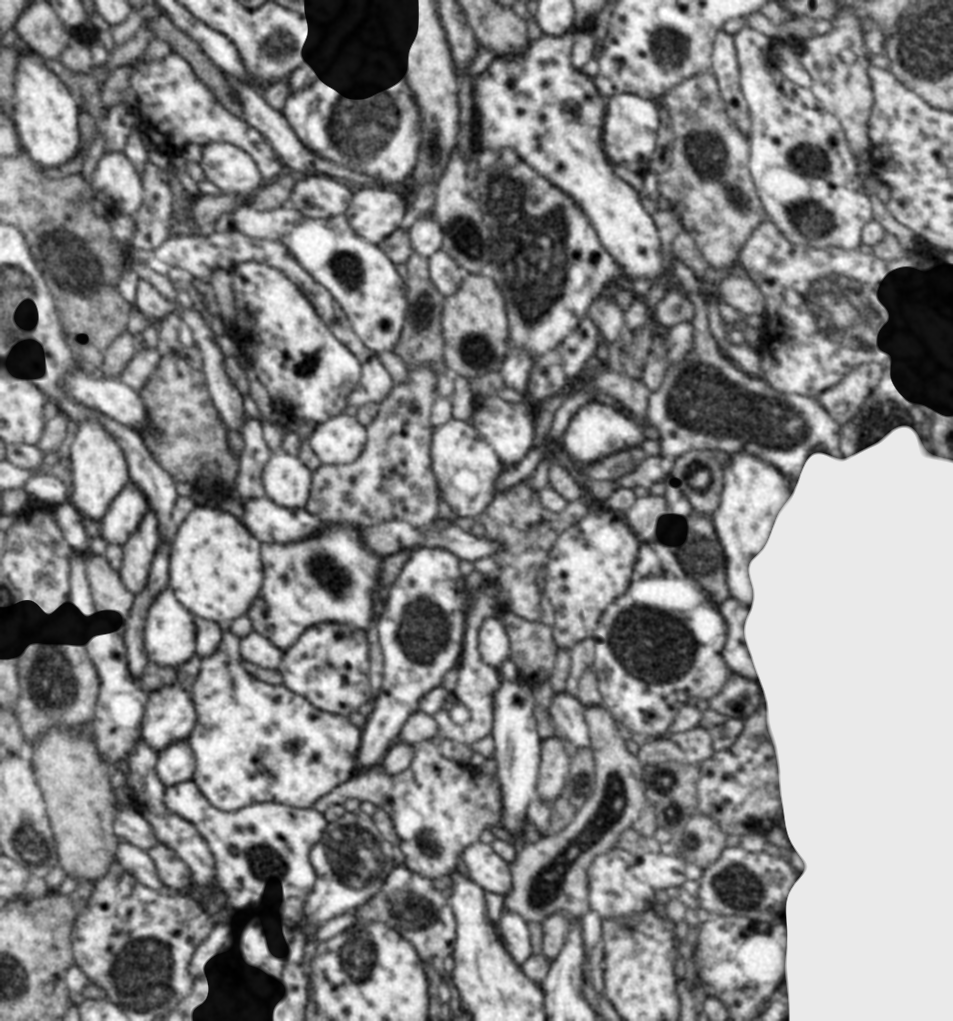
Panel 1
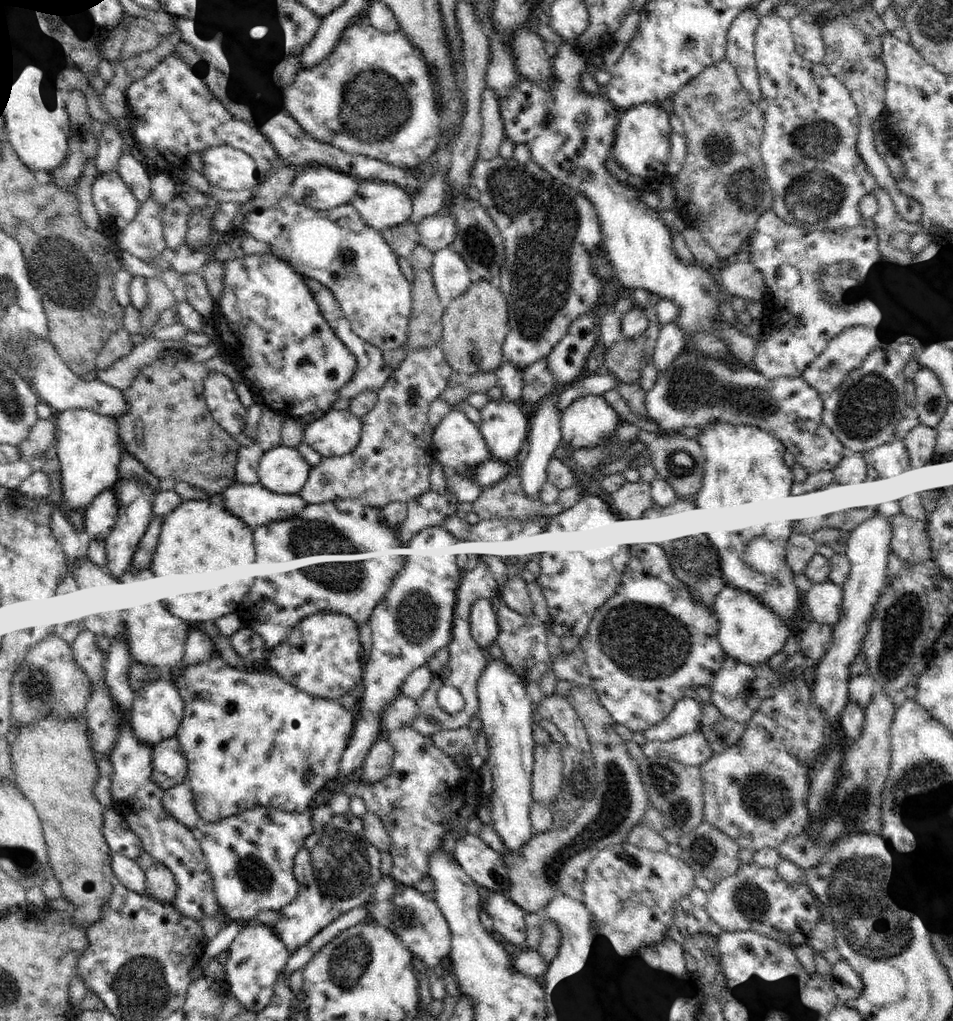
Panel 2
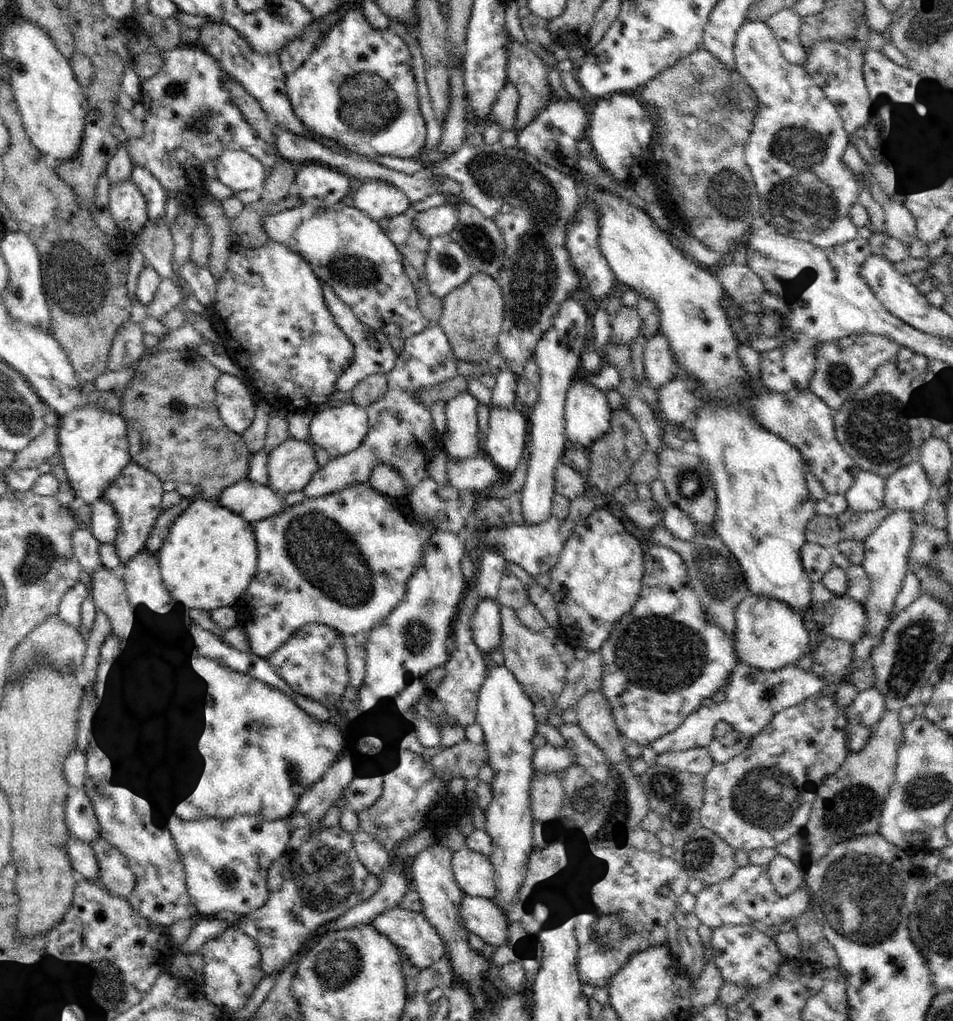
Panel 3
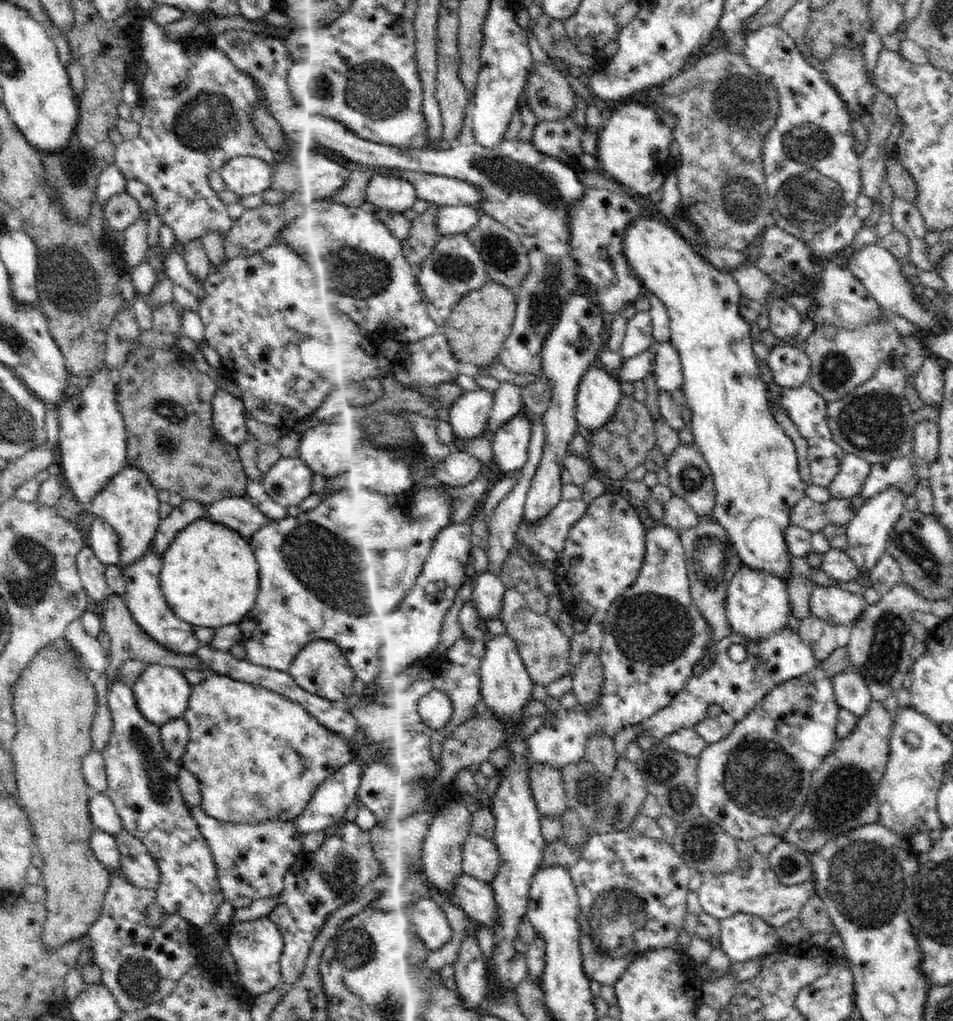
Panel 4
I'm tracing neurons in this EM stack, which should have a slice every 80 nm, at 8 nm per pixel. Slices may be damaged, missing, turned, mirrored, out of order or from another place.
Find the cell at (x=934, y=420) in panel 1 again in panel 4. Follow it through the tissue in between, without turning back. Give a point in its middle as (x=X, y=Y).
(x=928, y=382)

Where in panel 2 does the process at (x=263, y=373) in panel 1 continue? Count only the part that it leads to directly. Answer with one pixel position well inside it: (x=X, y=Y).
(x=269, y=326)

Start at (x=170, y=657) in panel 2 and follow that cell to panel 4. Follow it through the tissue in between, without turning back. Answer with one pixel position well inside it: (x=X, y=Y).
(x=144, y=595)

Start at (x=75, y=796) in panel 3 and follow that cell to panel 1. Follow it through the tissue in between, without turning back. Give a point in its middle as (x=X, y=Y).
(x=131, y=827)

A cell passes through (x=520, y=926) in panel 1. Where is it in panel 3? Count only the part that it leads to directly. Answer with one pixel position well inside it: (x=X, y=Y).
(x=482, y=915)

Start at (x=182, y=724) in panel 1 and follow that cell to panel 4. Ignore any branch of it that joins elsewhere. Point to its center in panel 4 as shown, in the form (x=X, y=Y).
(x=163, y=693)

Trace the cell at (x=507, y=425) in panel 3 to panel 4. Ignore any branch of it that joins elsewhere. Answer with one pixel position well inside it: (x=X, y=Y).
(x=511, y=442)

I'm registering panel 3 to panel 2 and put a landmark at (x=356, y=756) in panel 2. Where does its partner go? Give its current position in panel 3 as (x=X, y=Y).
(x=346, y=772)

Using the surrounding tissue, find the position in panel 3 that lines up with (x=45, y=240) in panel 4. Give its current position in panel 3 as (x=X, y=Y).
(x=52, y=239)

